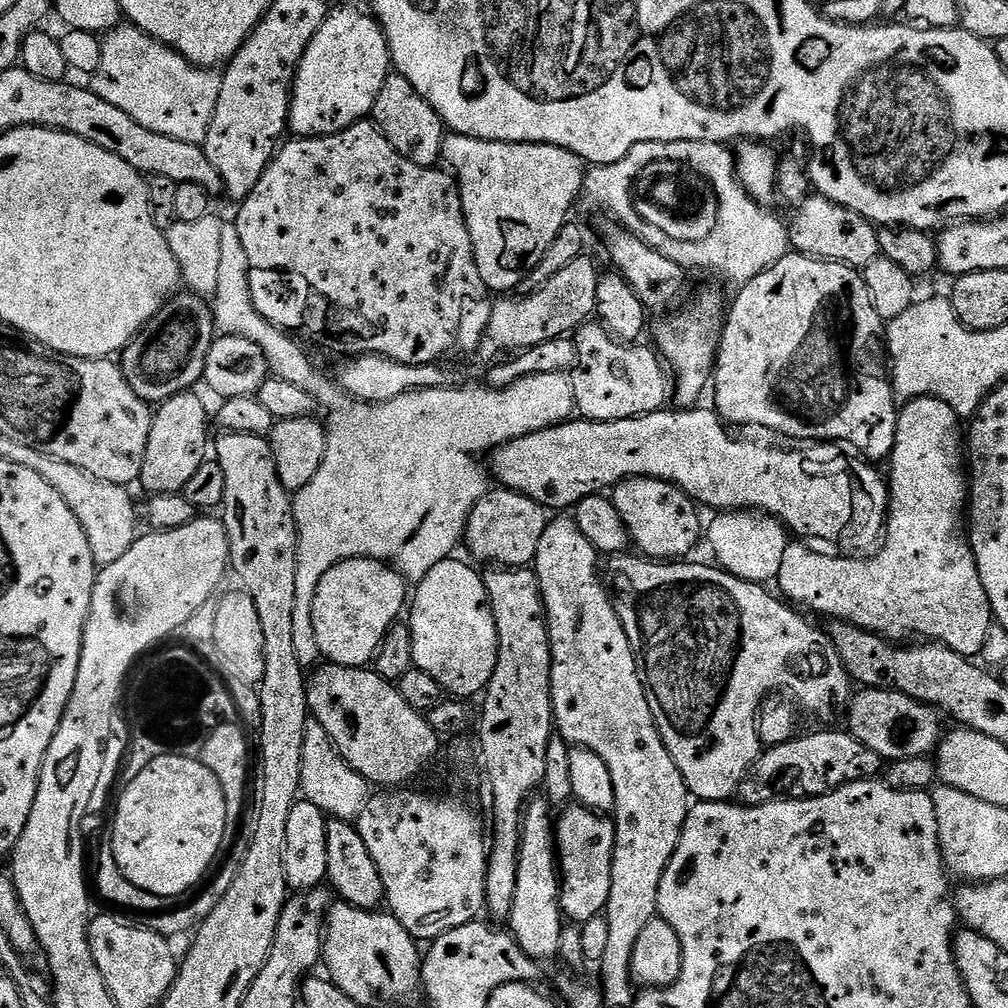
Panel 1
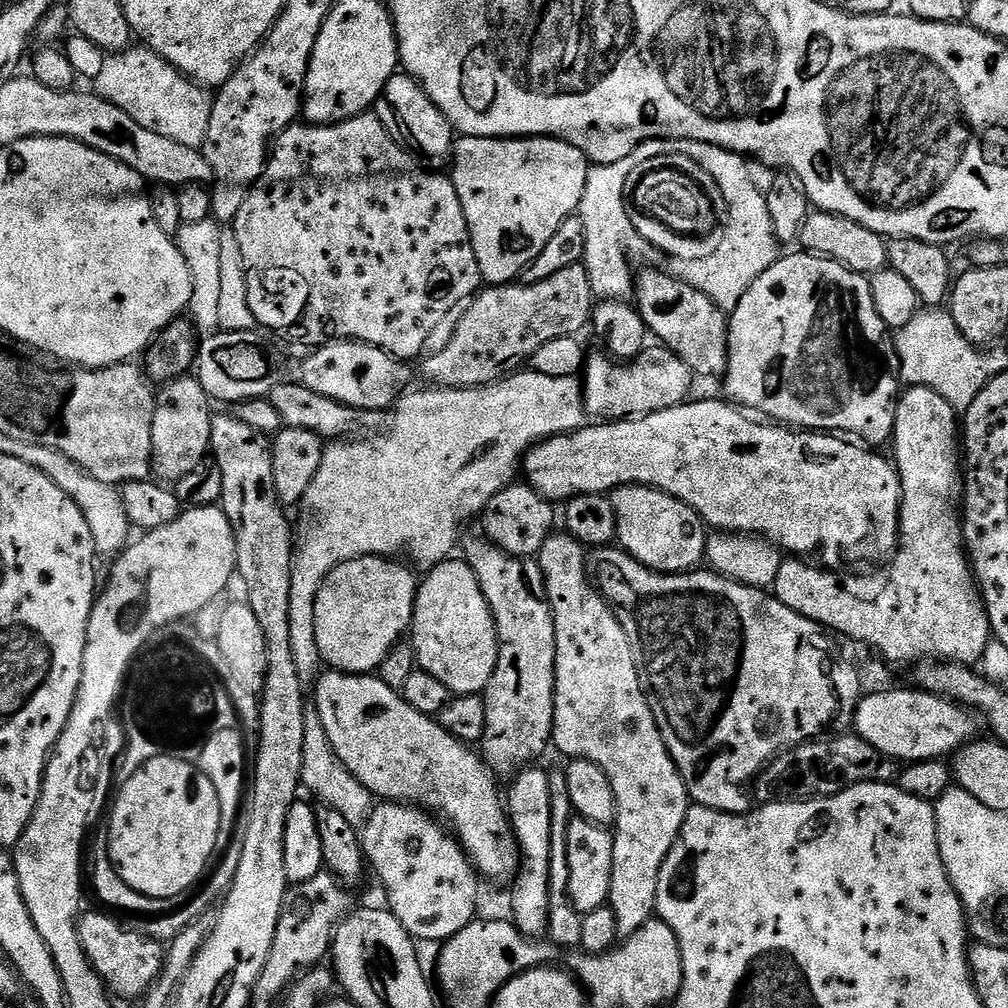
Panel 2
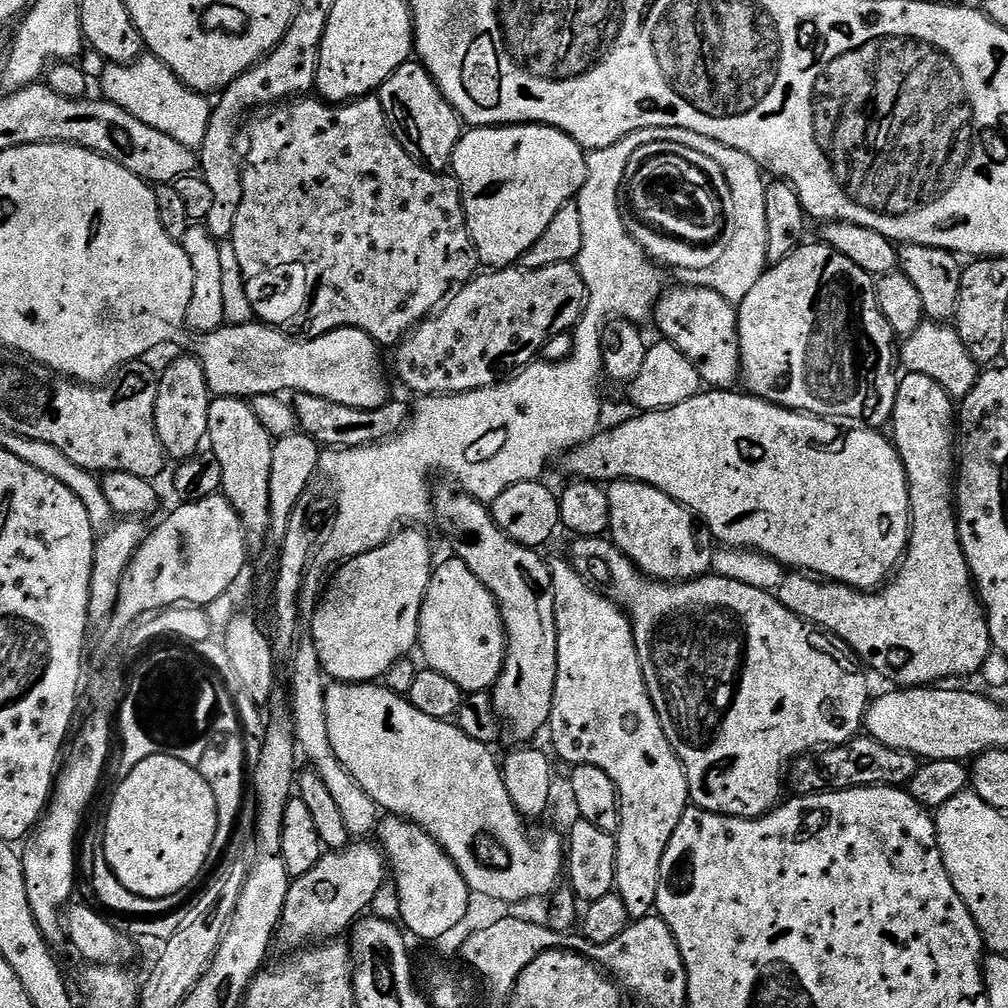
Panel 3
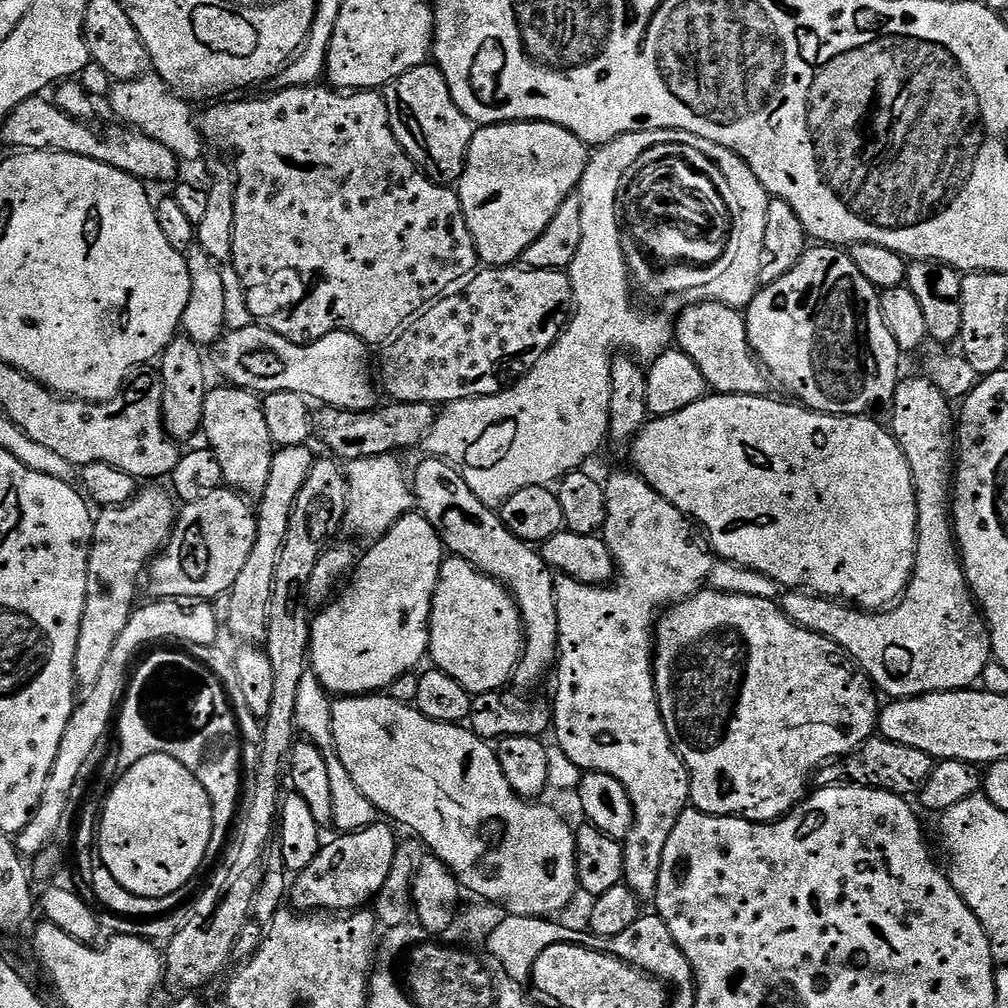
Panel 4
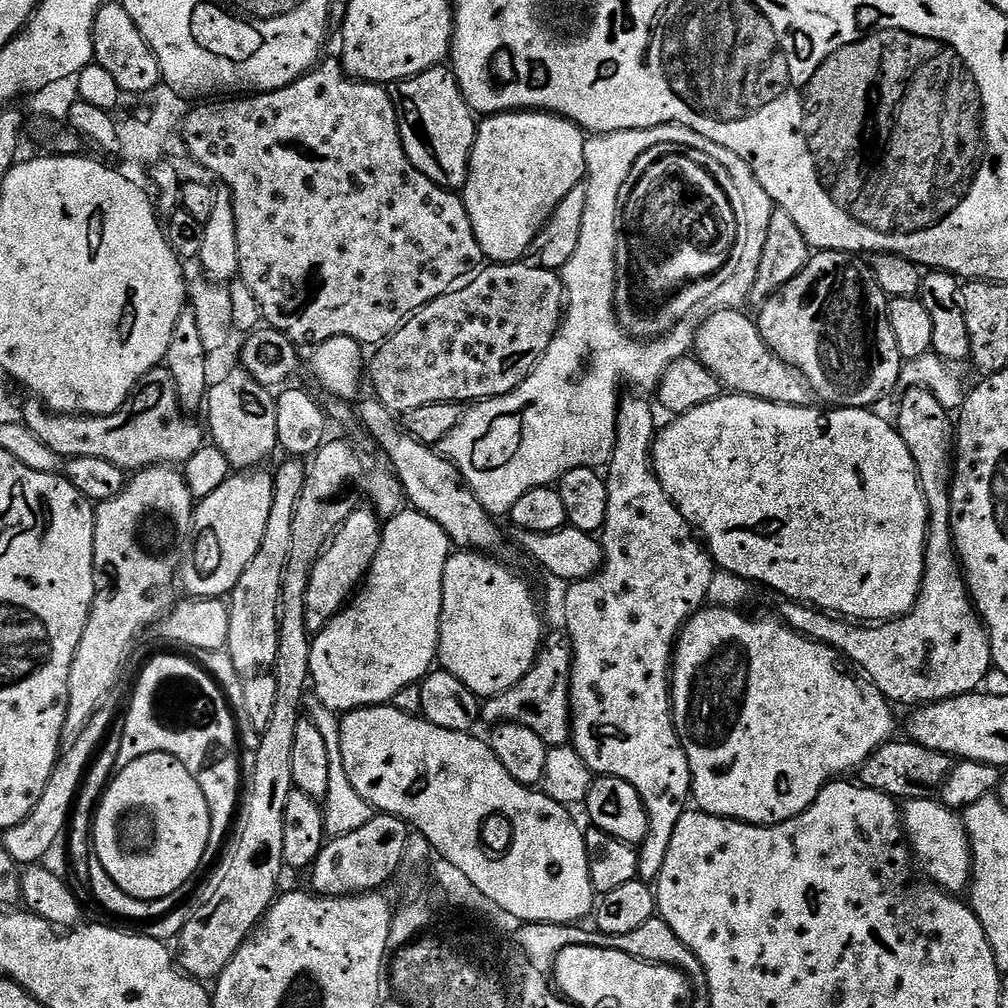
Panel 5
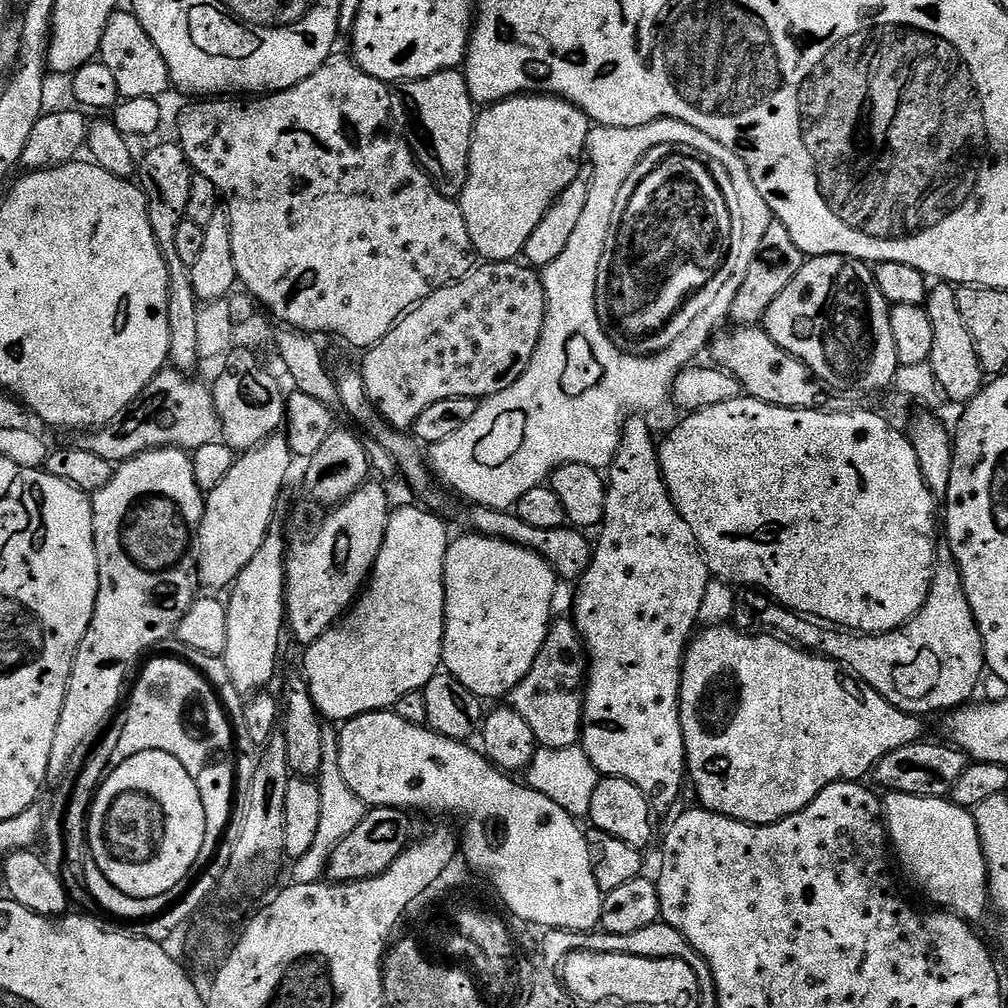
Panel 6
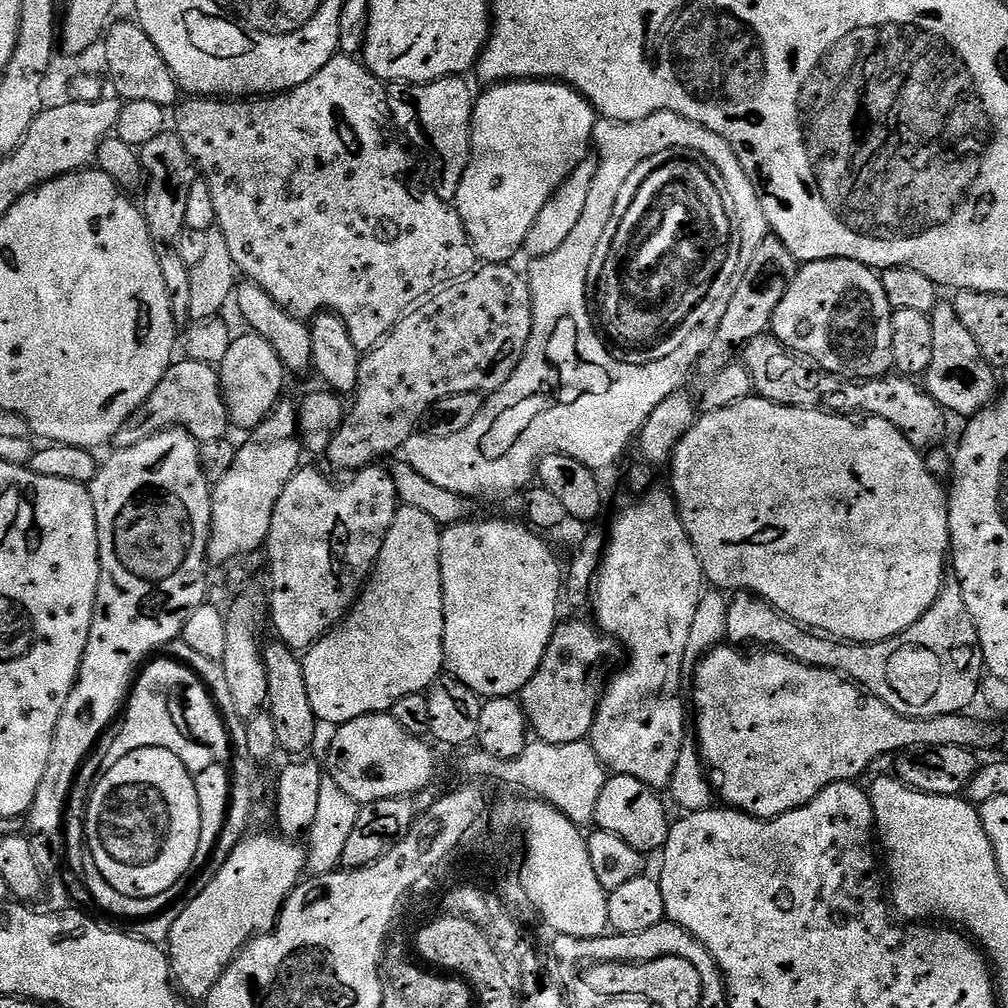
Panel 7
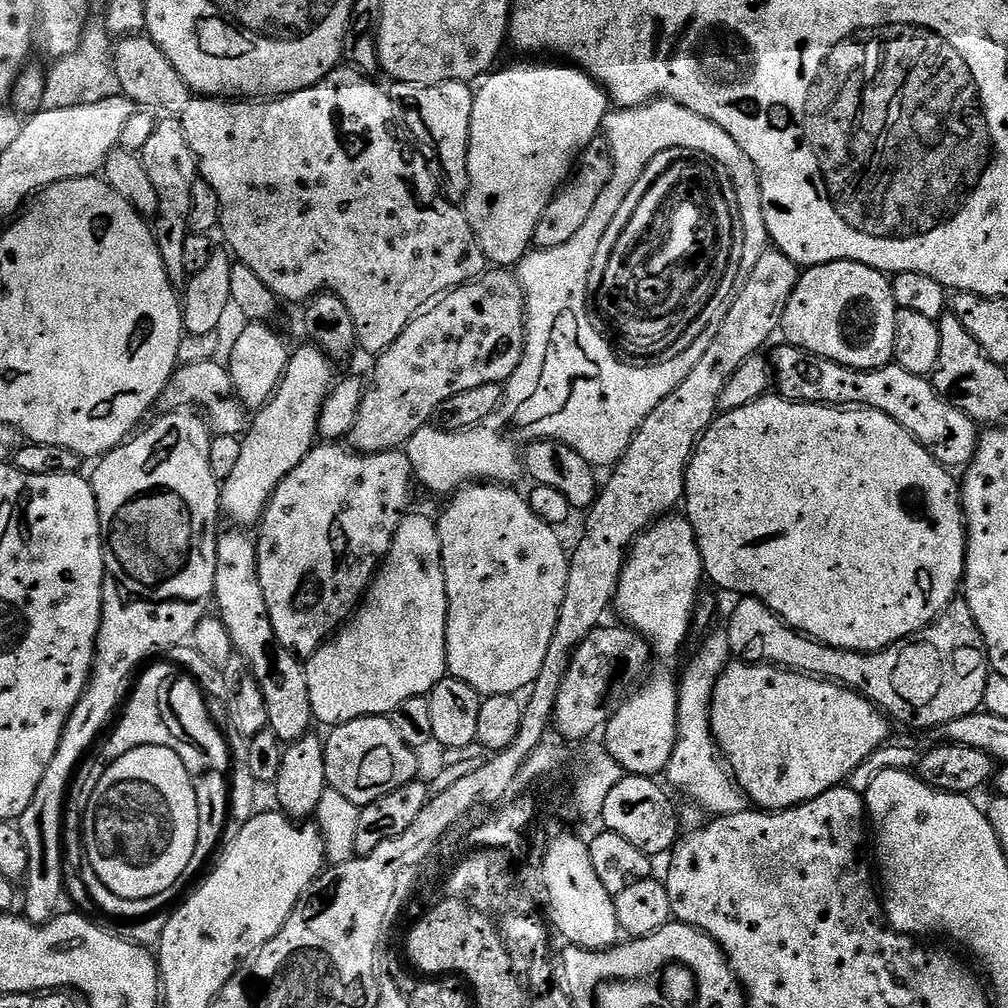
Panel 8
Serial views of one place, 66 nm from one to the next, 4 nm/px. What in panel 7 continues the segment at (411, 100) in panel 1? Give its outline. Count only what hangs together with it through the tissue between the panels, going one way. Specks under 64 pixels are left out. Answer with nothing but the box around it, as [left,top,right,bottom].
[411,76,474,201]

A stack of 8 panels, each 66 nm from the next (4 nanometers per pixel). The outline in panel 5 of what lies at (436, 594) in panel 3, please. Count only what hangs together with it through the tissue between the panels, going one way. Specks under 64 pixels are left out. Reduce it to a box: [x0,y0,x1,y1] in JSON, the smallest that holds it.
[438,550,545,696]

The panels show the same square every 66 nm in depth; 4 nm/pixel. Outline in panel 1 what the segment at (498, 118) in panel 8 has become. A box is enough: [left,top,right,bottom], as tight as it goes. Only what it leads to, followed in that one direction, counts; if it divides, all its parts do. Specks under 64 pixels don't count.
[442,134,584,294]

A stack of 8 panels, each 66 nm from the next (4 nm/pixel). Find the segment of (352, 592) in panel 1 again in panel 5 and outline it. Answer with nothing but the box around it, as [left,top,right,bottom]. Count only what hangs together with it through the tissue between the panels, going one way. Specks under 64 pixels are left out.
[308,510,454,714]

